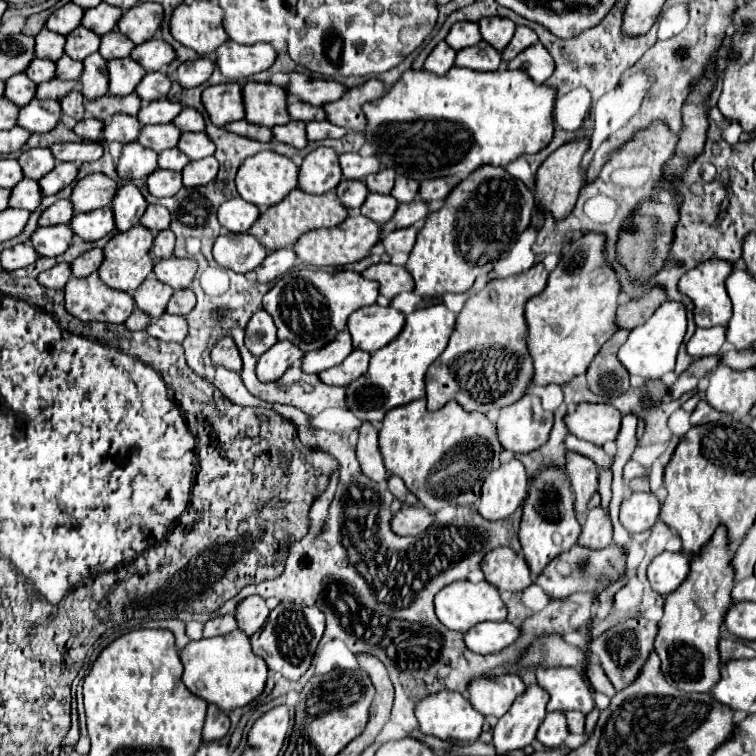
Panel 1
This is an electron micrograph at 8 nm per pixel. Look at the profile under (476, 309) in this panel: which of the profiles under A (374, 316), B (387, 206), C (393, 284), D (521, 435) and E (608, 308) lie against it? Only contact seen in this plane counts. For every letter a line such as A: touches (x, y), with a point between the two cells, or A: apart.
A: apart
B: apart
C: apart
D: touches (514, 401)
E: touches (526, 328)

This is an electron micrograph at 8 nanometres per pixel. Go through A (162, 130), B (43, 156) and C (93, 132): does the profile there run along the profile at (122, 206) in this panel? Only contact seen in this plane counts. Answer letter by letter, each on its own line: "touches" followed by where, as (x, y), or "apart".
A: apart
B: apart
C: apart

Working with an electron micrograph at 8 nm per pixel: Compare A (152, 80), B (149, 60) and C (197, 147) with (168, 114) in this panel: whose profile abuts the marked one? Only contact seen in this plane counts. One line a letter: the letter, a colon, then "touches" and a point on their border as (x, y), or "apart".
A: touches (154, 100)
B: apart
C: apart

